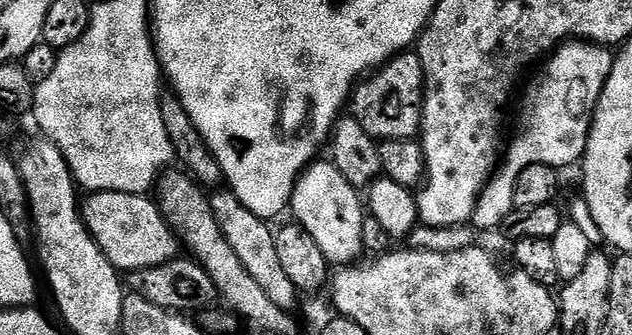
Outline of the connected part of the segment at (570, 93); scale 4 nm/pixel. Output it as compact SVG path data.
M567 41L545 60L538 80L527 89L522 99L518 132L515 135L513 132L498 170L478 199L472 223L479 232L501 228L507 217L516 210L516 183L528 165L565 169L569 163L577 164L586 154L590 126L594 124L594 113L614 68L615 58L615 52L601 43Z

